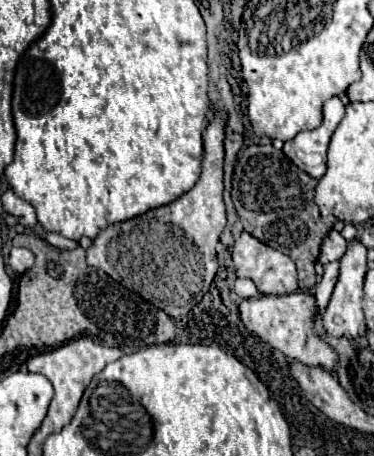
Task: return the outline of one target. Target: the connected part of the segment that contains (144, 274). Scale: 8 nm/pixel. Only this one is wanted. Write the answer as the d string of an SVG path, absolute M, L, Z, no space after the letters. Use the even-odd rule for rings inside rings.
M216 113L204 131L204 161L198 183L176 201L152 209L140 217L114 223L104 229L86 251L86 261L102 269L128 291L142 295L172 319L184 317L206 295L216 269L216 243L226 225L222 201L224 121ZM160 249L164 261L160 261Z

